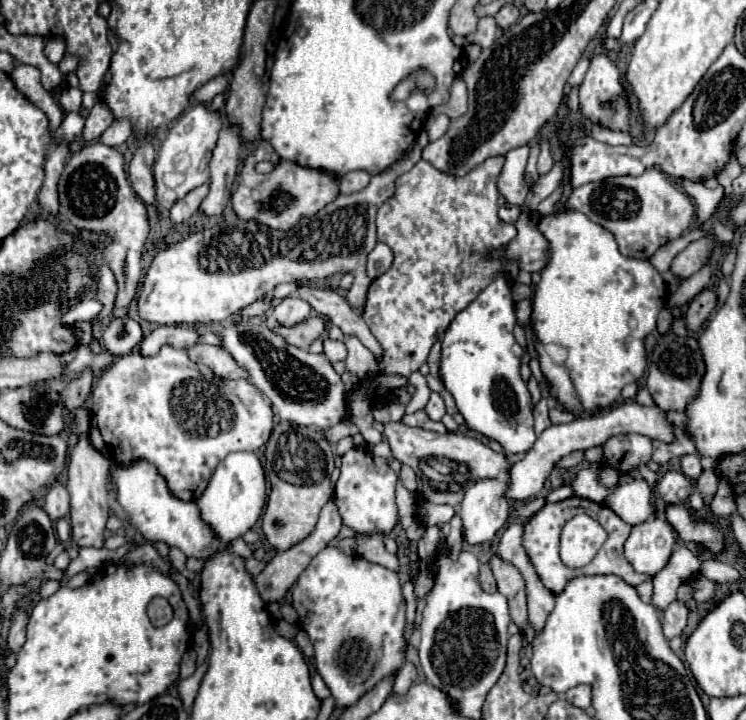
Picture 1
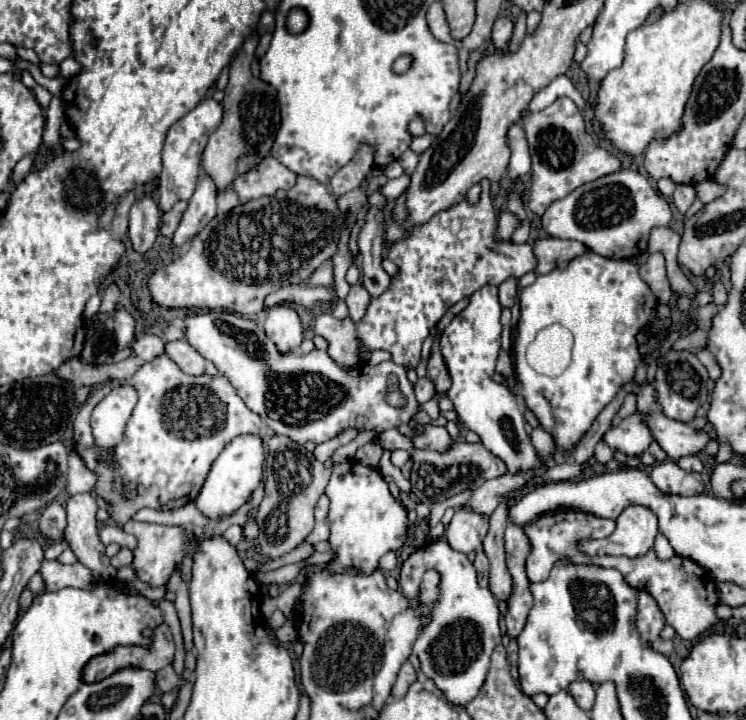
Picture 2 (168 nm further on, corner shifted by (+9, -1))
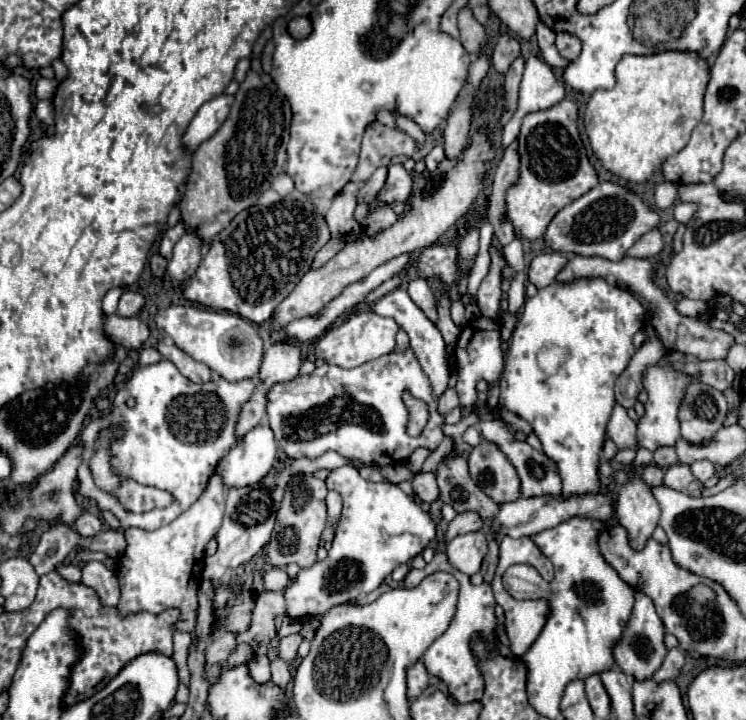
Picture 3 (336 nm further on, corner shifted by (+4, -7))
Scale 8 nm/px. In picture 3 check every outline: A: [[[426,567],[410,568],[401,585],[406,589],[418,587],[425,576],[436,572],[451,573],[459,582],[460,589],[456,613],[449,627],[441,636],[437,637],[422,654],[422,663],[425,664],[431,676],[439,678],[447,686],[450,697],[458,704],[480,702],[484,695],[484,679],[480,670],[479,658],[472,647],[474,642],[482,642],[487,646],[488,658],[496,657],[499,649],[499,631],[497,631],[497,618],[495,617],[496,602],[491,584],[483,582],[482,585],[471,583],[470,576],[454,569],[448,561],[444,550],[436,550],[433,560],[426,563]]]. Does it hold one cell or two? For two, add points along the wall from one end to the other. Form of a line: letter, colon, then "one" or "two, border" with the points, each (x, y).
A: one

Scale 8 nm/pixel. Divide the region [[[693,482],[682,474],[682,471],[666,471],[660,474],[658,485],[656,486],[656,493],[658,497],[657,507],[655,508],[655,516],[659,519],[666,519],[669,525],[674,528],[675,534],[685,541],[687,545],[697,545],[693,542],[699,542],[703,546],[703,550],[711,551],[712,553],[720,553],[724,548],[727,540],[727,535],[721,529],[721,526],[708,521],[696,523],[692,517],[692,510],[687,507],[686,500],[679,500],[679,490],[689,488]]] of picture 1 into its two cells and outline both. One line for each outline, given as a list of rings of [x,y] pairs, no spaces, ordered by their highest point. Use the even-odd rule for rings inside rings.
[[[666,471],[660,474],[656,493],[658,497],[655,516],[664,519],[664,509],[670,505],[687,504],[686,500],[679,500],[679,490],[689,488],[693,482],[682,474],[682,471]]]
[[[687,504],[666,506],[664,519],[687,545],[697,545],[693,542],[699,542],[703,544],[699,546],[703,550],[720,553],[726,544],[727,535],[724,534],[721,526],[708,521],[696,523],[692,517],[692,510]]]

